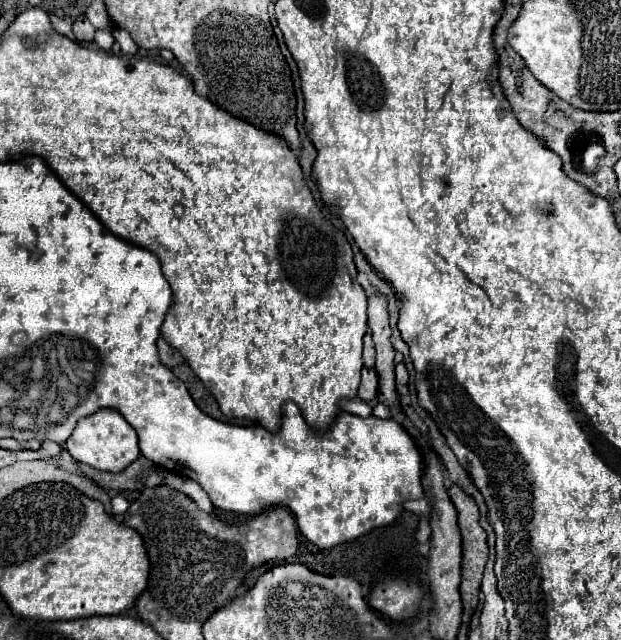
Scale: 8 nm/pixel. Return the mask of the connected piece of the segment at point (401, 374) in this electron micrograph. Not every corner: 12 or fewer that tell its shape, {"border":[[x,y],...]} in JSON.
{"border":[[396,366],[396,392],[408,394],[408,370]]}

